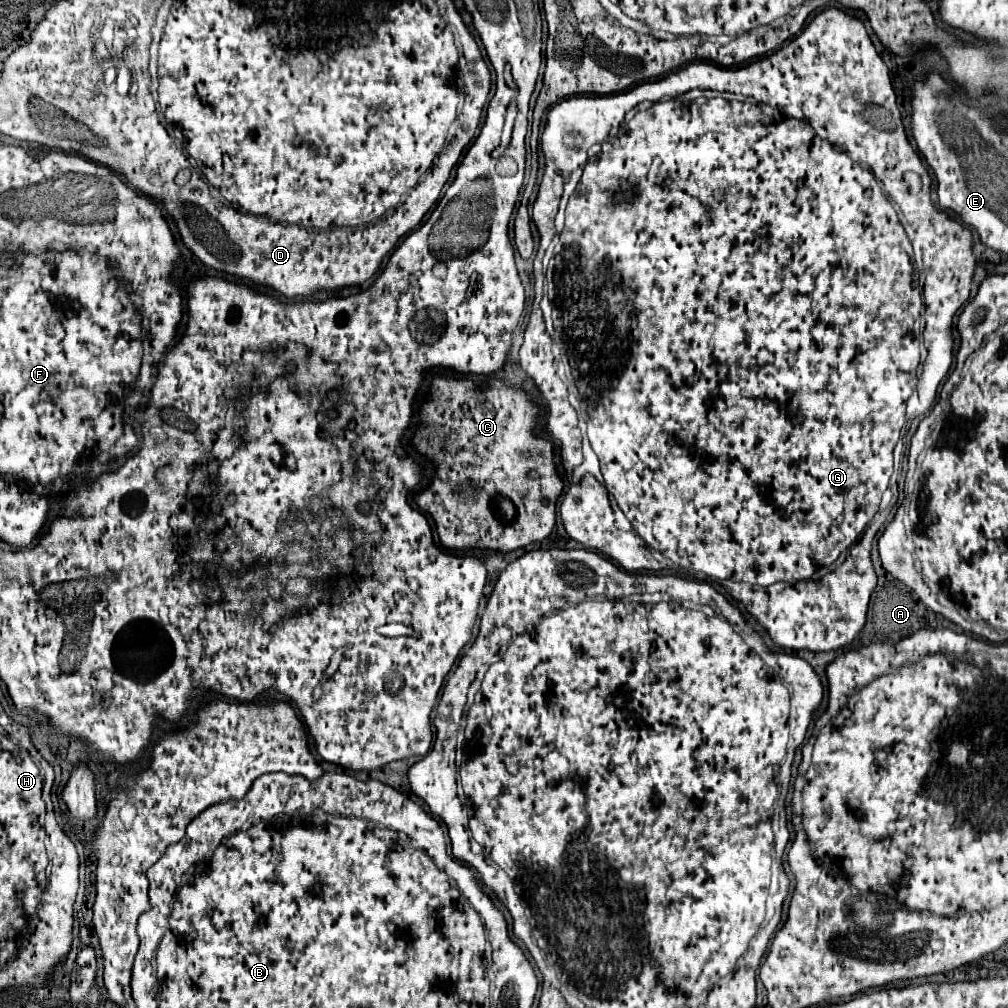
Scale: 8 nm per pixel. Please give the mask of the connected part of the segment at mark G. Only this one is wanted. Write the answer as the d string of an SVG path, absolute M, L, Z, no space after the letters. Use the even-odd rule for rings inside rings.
M837 7L823 9L797 37L793 37L787 45L777 49L771 57L761 57L745 67L725 69L709 61L694 61L688 65L679 71L669 73L659 81L637 85L625 93L605 95L605 97L575 95L557 103L549 111L547 125L541 133L545 173L531 213L535 227L541 235L541 243L539 243L541 251L545 251L551 239L555 237L553 219L557 215L565 181L579 165L587 161L587 149L591 145L603 143L607 137L609 139L601 145L599 153L589 157L583 177L575 193L569 197L569 205L565 211L565 229L559 235L557 253L555 257L551 257L547 265L547 297L551 303L551 321L553 321L549 333L545 329L543 313L539 307L539 301L543 297L543 275L541 271L535 271L533 311L529 315L525 341L519 351L519 365L535 381L545 403L545 423L541 427L541 433L561 443L561 459L565 469L567 489L563 491L559 513L570 539L577 541L586 549L601 551L613 561L621 561L621 567L625 571L663 569L663 565L655 557L649 557L649 547L651 547L659 551L663 557L681 565L683 569L701 571L715 579L733 579L727 581L729 593L747 607L747 611L767 629L767 633L777 645L785 649L835 651L853 643L855 637L861 633L867 617L869 597L877 587L878 578L871 565L871 548L879 527L885 521L885 515L873 523L869 521L877 513L881 495L887 489L889 477L893 473L893 447L901 435L901 427L905 425L905 401L908 399L907 418L913 419L924 415L933 406L939 383L943 381L943 377L951 367L953 315L969 299L971 277L975 267L975 257L971 255L971 231L955 219L949 219L947 213L941 211L929 197L931 177L925 165L921 163L917 151L913 151L913 147L907 141L901 113L897 107L897 97L891 87L889 69L879 57L879 53L875 51L863 21L851 15L849 11ZM693 89L741 93L747 99L753 99L753 103L729 101L723 97L721 99L683 97L687 91ZM641 101L655 103L649 109L639 111L629 123L619 127L625 113ZM871 105L885 107L885 117L873 117L871 109L867 115L867 107ZM613 127L617 127L617 131L609 135ZM813 205L829 205L829 211L819 211ZM907 237L913 249L909 247ZM919 272L920 278L923 277L923 280L925 278L923 287L925 309L929 309L929 313L925 313L925 345L929 349L929 355L921 365L917 383L917 367L919 367L917 337L919 337L920 311L923 307L922 297L915 283L919 279ZM559 351L565 355L565 362ZM845 549L849 551L847 551L847 559L841 565L837 565L821 579L810 579L813 571L837 561L837 557Z

